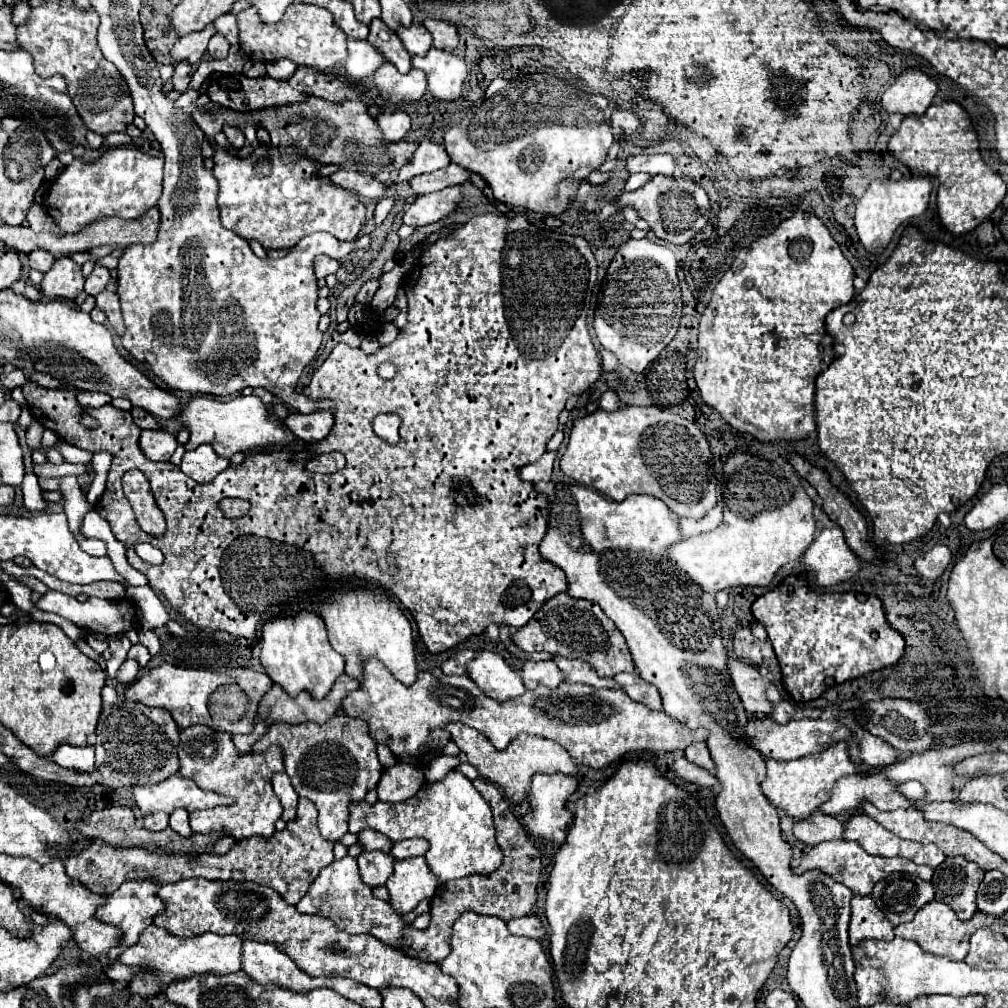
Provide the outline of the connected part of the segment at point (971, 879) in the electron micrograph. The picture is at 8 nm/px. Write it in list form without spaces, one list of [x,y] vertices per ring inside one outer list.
[[[947,857],[931,879],[935,887],[935,899],[953,907],[959,919],[969,919],[977,911],[975,895],[985,871],[965,857]]]

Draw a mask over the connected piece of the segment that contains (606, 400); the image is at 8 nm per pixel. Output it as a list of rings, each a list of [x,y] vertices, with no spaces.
[[[607,389],[607,391],[601,395],[599,407],[601,407],[601,409],[605,409],[605,411],[615,411],[615,409],[619,409],[619,407],[621,407],[619,395],[617,395],[613,389]]]

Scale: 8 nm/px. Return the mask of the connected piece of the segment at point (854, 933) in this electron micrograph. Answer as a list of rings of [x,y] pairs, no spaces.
[[[855,895],[851,901],[851,923],[849,923],[849,943],[857,945],[863,939],[883,939],[891,941],[895,937],[893,925],[877,909],[871,897]]]

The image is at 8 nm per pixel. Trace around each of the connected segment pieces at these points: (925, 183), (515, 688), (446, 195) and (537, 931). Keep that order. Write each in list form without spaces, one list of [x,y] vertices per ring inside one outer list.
[[[911,177],[899,181],[873,181],[863,197],[857,201],[855,209],[855,227],[863,247],[871,253],[881,253],[893,239],[895,229],[911,219],[921,215],[928,208],[933,183],[929,177]]]
[[[481,651],[467,665],[467,677],[491,699],[507,701],[523,695],[521,677],[503,661],[499,653]]]
[[[441,189],[435,193],[417,195],[411,205],[403,211],[403,223],[411,227],[423,227],[431,223],[439,223],[449,217],[449,213],[457,211],[461,201],[461,189]]]
[[[537,915],[513,919],[507,923],[507,927],[513,935],[519,935],[519,937],[531,937],[531,939],[543,939],[545,937],[545,927]]]

